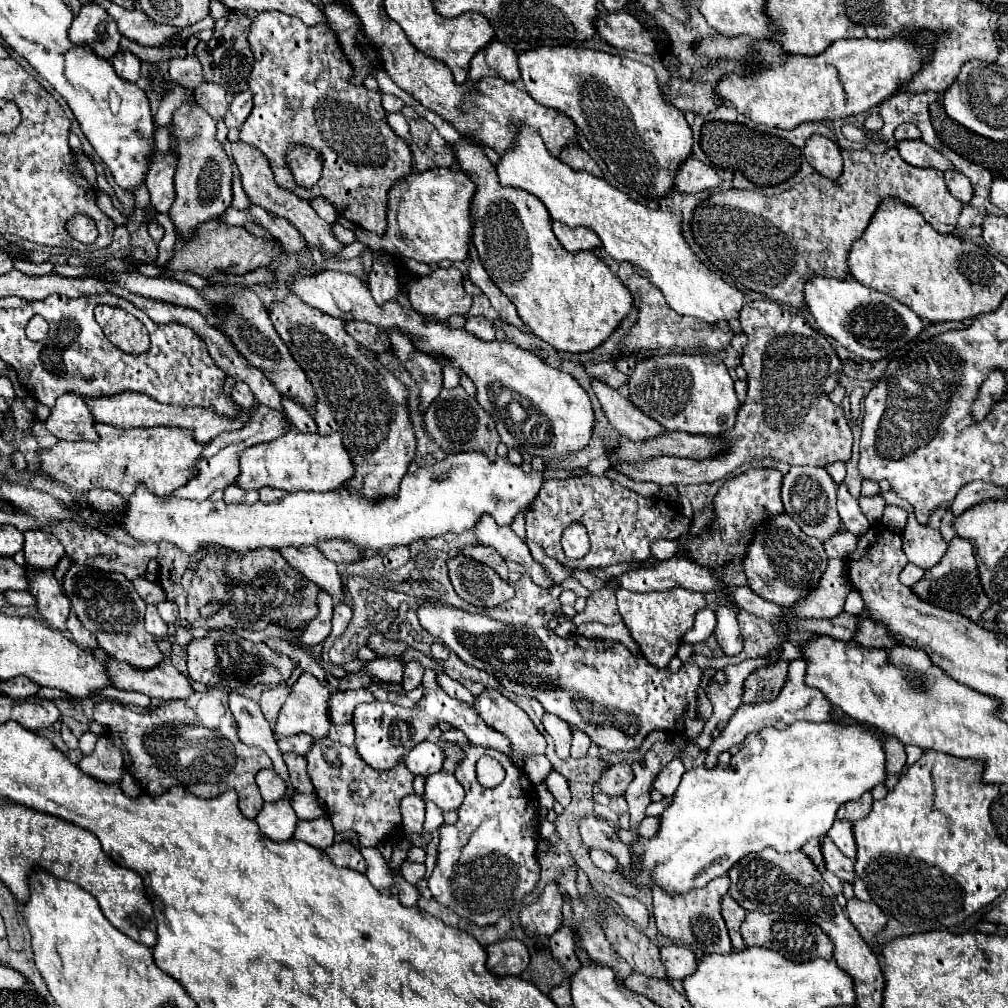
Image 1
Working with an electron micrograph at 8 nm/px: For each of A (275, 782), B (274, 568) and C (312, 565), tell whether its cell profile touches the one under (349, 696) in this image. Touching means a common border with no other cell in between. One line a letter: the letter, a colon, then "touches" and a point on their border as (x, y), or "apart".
A: apart
B: apart
C: apart

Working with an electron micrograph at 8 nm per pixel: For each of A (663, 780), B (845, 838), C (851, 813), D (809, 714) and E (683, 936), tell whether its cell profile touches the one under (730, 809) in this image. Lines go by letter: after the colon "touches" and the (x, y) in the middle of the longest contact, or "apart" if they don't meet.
A: touches (679, 782)
B: touches (831, 826)
C: touches (850, 801)
D: touches (811, 721)
E: touches (688, 889)

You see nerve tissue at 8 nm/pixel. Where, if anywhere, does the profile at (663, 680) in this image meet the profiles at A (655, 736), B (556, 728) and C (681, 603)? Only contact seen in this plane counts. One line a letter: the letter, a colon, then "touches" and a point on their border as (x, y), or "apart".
A: touches (650, 732)
B: touches (559, 716)
C: touches (651, 664)

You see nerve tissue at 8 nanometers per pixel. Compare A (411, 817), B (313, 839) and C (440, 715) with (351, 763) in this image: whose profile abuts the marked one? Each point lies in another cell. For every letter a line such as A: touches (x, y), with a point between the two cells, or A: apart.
A: touches (400, 809)
B: touches (331, 823)
C: touches (370, 765)

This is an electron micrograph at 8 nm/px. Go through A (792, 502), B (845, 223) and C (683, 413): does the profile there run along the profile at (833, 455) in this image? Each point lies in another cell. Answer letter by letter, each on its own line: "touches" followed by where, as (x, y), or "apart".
A: touches (808, 466)
B: touches (769, 298)
C: touches (735, 419)

